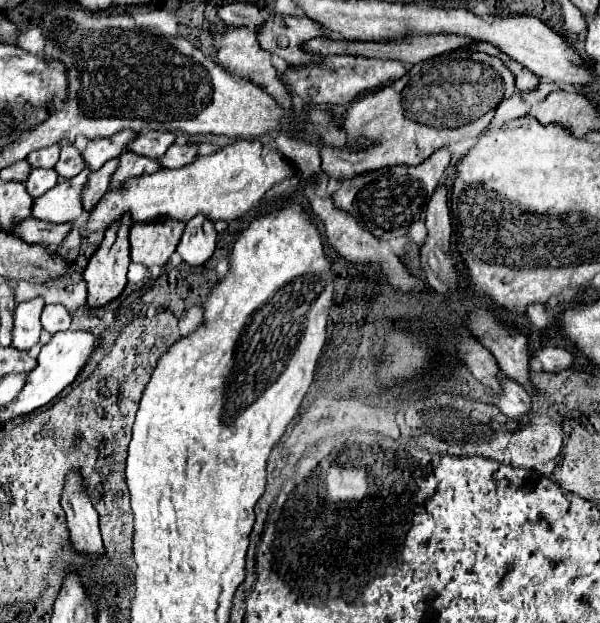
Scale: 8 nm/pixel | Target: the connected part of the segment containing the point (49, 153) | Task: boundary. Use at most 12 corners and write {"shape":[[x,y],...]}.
{"shape":[[59,144],[35,150],[25,160],[31,168],[53,168]]}

